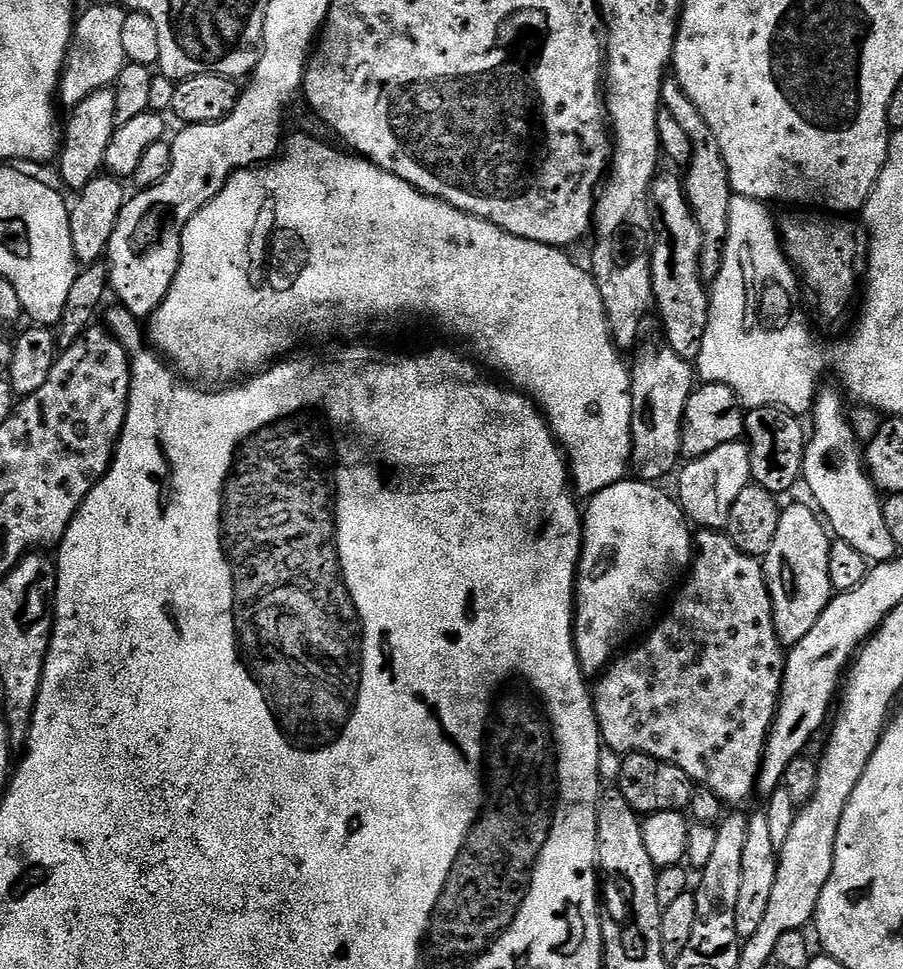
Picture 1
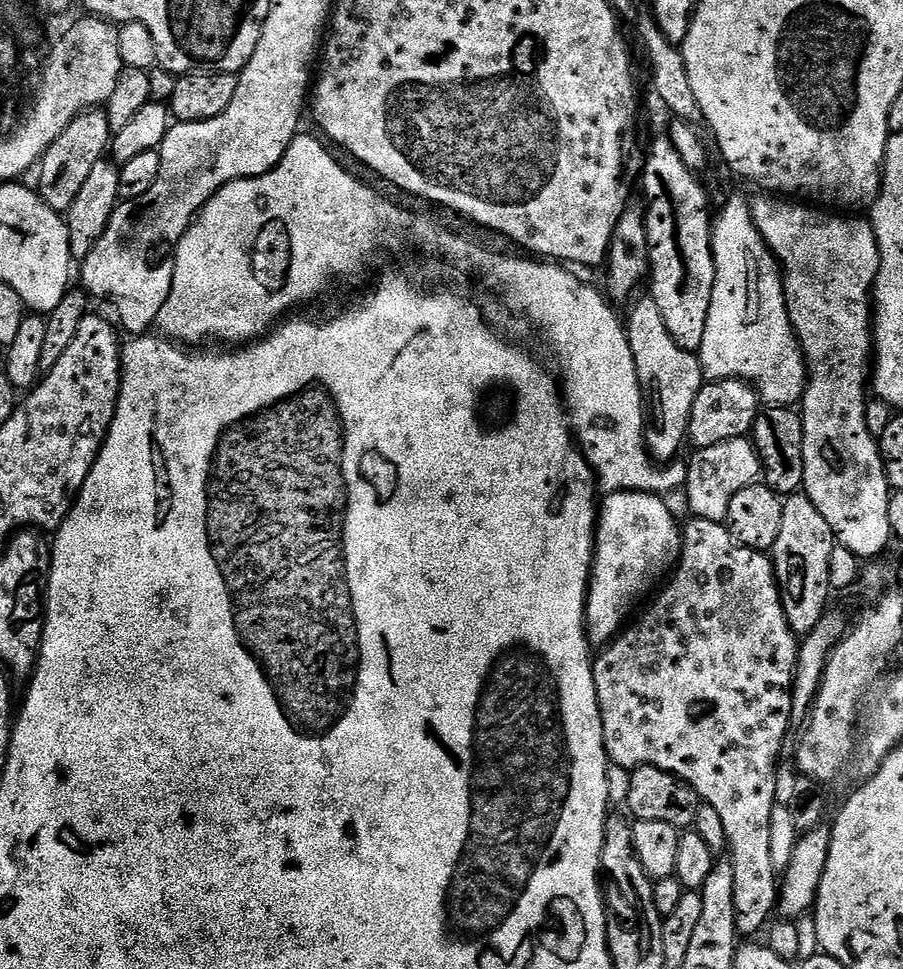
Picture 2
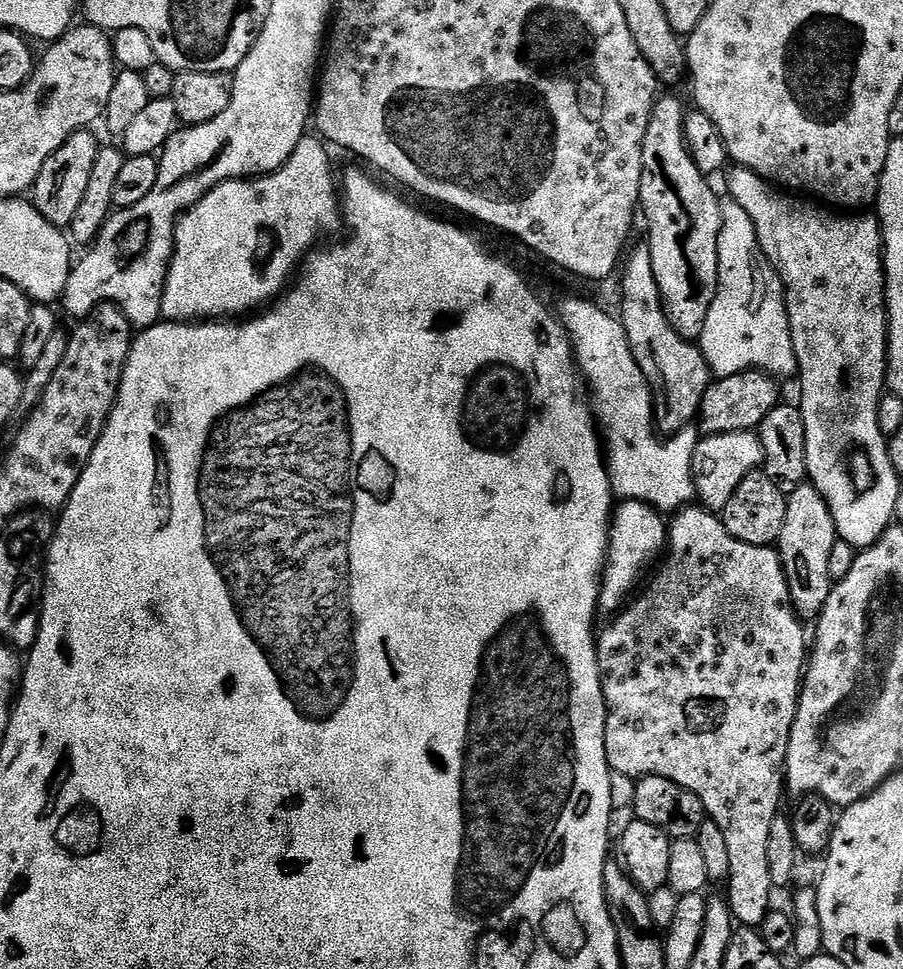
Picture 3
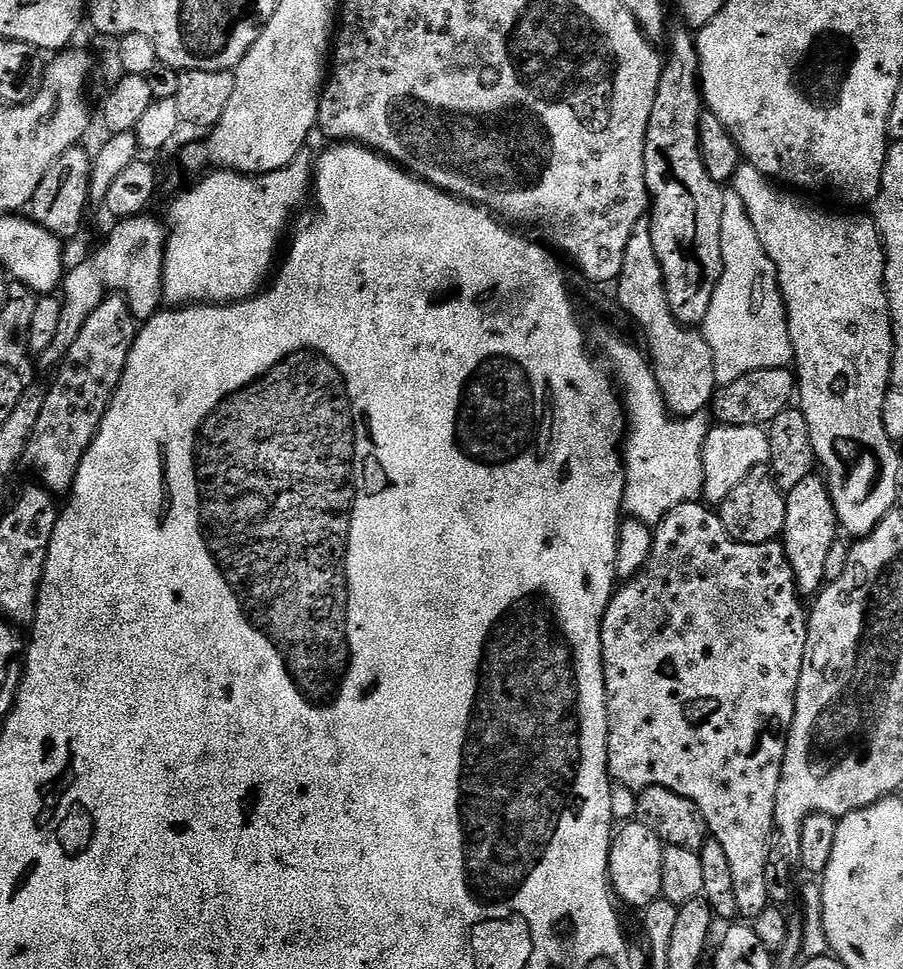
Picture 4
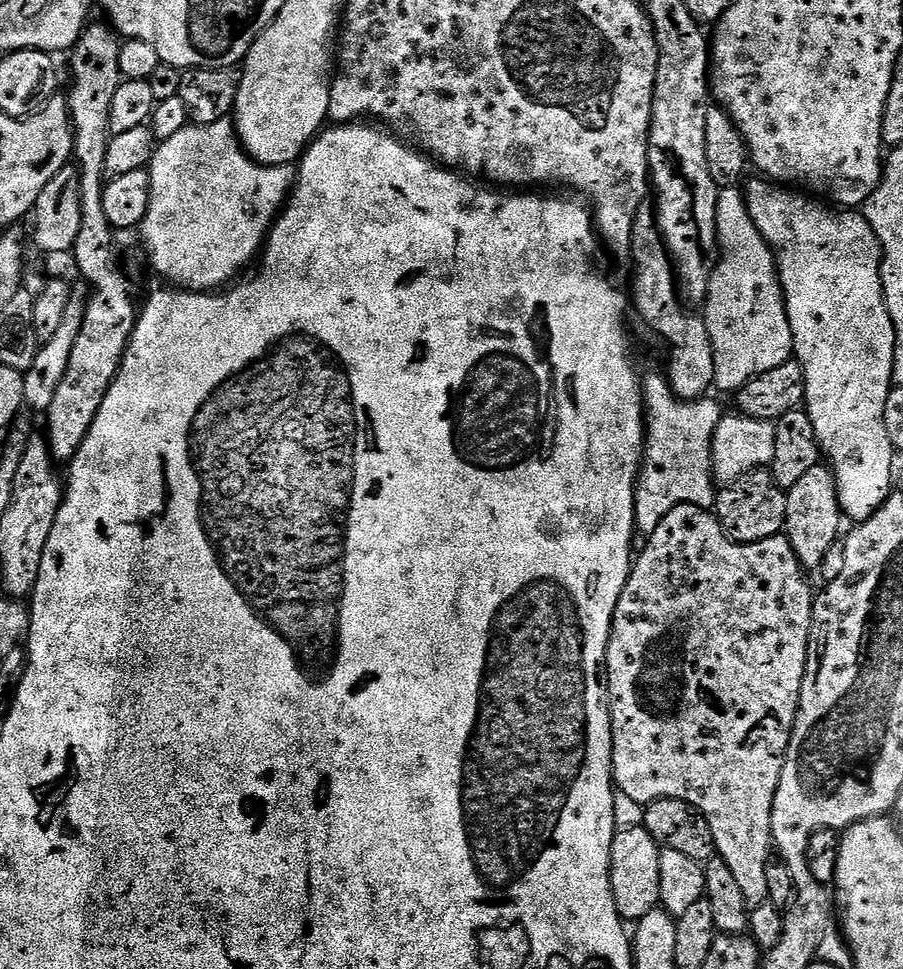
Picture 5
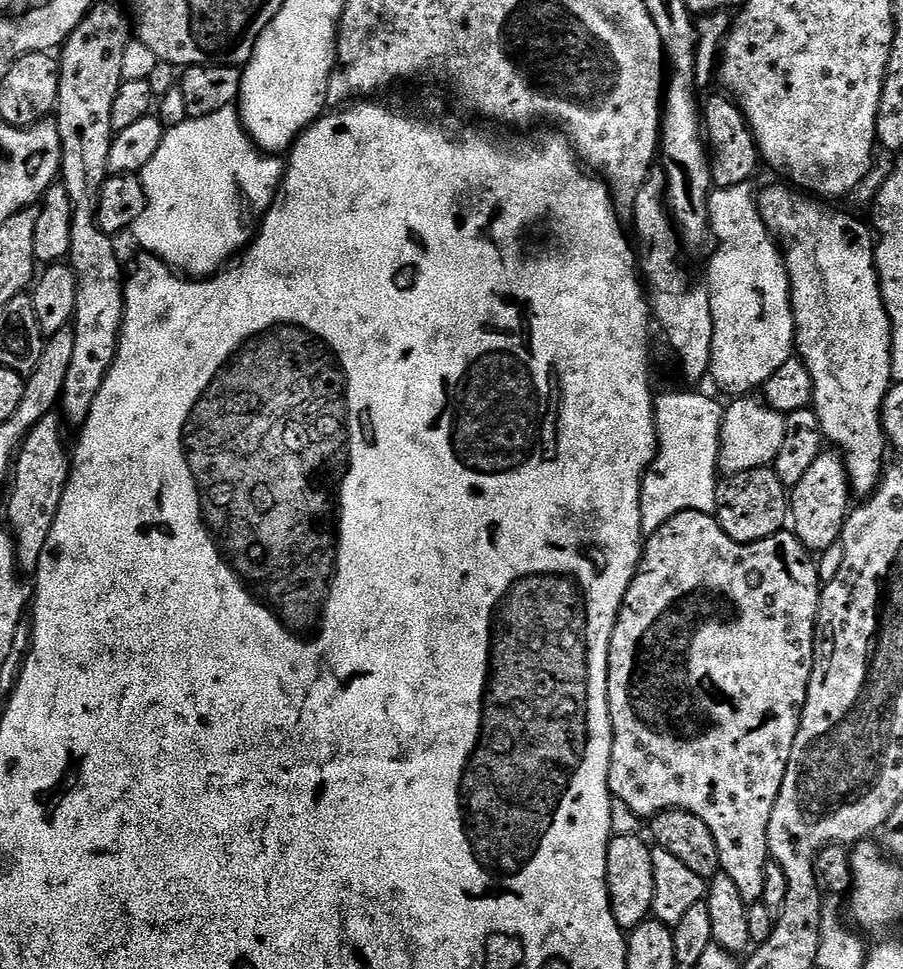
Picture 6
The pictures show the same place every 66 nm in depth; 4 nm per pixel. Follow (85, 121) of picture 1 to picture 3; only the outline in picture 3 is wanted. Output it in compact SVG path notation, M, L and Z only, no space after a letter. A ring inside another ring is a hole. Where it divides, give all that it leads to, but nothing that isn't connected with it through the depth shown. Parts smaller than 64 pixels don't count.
M81 130L70 134L50 158L46 158L46 166L42 166L42 174L38 174L35 184L30 189L30 199L35 204L38 214L42 214L48 222L61 230L67 229L74 222L74 214L78 214L78 206L82 206L82 198L86 195L90 173L94 170L94 158L98 158L102 144L96 141L92 130Z

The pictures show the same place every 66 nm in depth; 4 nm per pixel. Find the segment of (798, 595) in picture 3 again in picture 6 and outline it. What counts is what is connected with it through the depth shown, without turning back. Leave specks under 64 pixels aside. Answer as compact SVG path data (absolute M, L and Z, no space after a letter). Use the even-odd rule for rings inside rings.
M836 450L821 452L808 473L803 476L802 482L798 482L790 492L790 524L797 538L807 546L809 552L825 552L829 546L839 541L844 523L848 521L848 499L853 499L853 496L850 487L850 468L845 457Z

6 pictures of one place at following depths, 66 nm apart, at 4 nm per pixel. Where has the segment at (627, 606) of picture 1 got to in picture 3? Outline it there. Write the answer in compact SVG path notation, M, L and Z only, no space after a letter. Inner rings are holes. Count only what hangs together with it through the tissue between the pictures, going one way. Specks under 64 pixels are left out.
M626 500L615 509L608 529L608 557L604 559L604 575L600 577L600 602L598 608L601 613L615 614L625 607L626 601L633 595L632 587L639 582L640 575L643 574L648 560L654 559L656 555L659 557L665 551L667 538L668 530L665 517L656 509L651 508L649 504Z

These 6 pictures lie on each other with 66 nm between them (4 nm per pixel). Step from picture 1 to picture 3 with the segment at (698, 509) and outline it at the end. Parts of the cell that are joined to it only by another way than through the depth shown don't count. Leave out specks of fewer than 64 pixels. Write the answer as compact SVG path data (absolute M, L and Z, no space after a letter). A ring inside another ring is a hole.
M755 431L704 436L694 450L692 477L696 480L695 499L709 512L723 513L726 502L730 502L730 494L738 490L742 478L757 471L763 462L762 442Z

